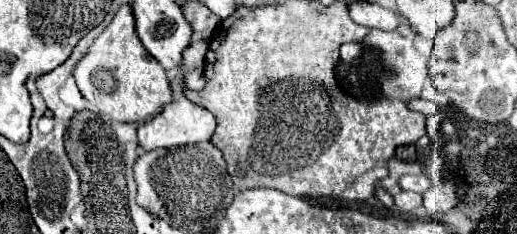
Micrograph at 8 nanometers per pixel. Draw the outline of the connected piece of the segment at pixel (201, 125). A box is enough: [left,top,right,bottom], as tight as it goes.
[138,73,216,151]

